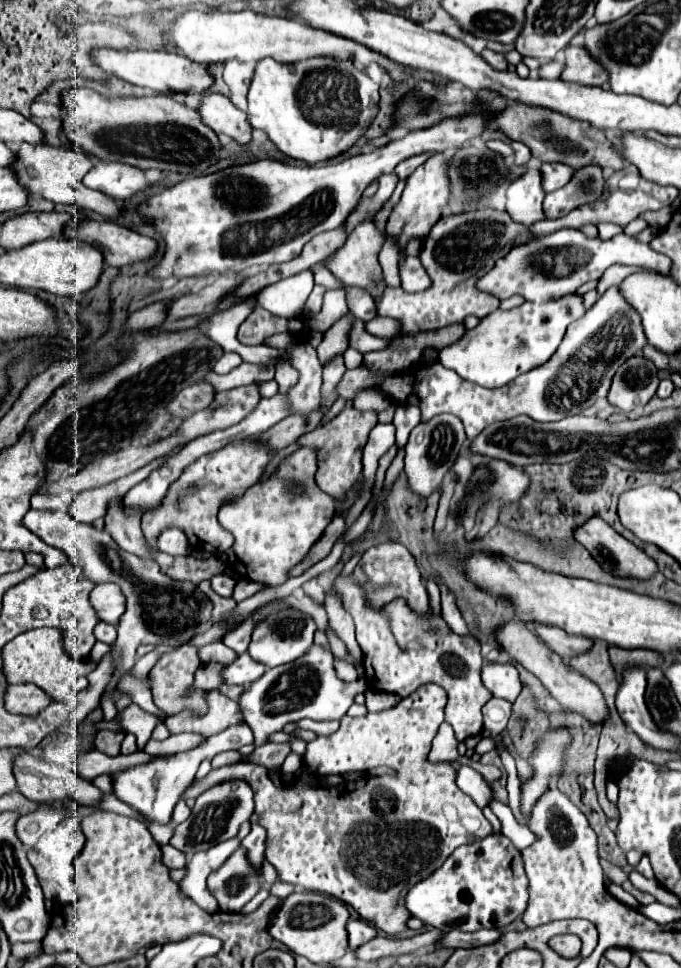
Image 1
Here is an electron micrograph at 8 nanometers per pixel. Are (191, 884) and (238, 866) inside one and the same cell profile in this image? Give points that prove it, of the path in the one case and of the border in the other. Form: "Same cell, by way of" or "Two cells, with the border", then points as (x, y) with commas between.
Two cells, with the border (220, 911), (219, 902), (217, 902), (215, 896), (207, 888), (207, 878), (211, 875), (211, 872), (221, 868), (242, 847)

